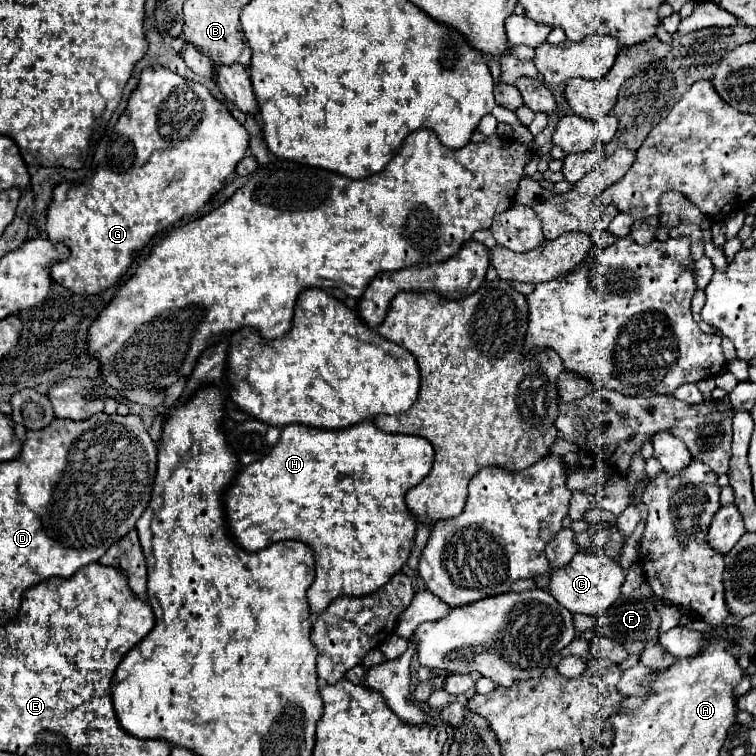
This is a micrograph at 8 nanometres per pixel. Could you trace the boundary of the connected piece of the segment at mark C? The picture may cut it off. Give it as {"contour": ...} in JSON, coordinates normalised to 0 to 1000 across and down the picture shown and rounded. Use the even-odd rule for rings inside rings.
{"contour":[[[765,730],[754,746],[733,751],[728,757],[728,772],[725,780],[728,786],[757,812],[799,812],[804,802],[820,788],[820,775],[825,772],[825,759],[823,751],[815,741],[802,738],[799,733],[791,730]]]}

